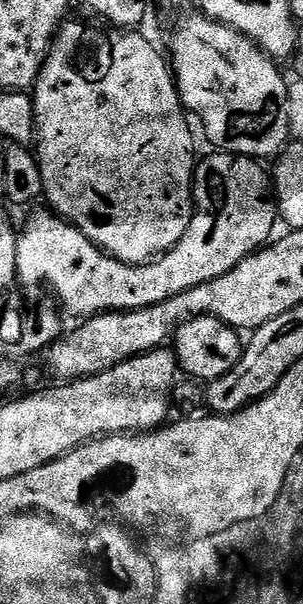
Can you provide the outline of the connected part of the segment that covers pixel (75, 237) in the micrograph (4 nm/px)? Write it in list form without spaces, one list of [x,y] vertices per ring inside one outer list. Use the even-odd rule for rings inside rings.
[[[213,152],[210,158],[202,162],[200,159],[193,172],[193,219],[187,232],[183,232],[183,240],[161,257],[139,266],[109,257],[74,227],[59,224],[56,217],[44,218],[37,214],[33,218],[37,230],[22,233],[19,242],[24,249],[26,246],[41,254],[41,259],[38,262],[19,260],[17,275],[24,281],[26,278],[31,286],[49,286],[61,298],[63,310],[65,305],[64,313],[74,314],[77,320],[94,318],[97,314],[142,310],[163,304],[163,300],[171,300],[179,292],[199,288],[199,284],[231,272],[274,237],[279,211],[271,197],[270,175],[261,166],[264,165],[258,159],[244,158],[242,154]],[[61,274],[69,274],[65,282],[73,282],[73,286],[61,286]]]

